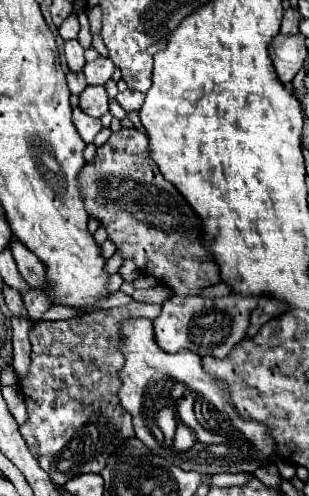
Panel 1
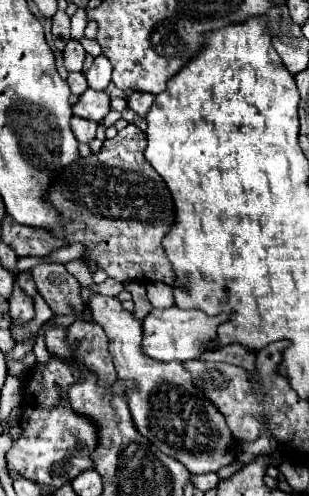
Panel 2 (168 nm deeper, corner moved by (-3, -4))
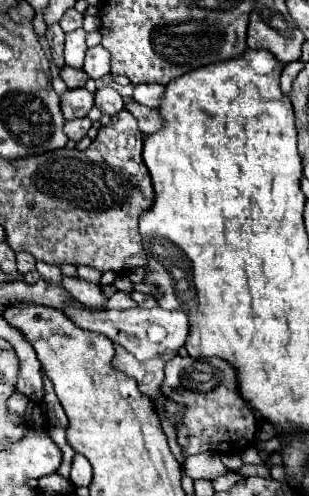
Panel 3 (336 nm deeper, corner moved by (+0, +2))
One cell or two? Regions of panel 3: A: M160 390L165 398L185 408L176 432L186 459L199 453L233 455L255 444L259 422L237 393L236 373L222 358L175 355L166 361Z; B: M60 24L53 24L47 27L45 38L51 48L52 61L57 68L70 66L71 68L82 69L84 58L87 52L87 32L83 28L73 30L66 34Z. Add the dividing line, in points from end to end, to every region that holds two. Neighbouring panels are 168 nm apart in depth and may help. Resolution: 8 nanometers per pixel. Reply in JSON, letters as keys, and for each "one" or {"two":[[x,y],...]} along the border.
{"A":"one","B":{"two":[[66,34],[63,42],[63,60],[66,64]]}}

